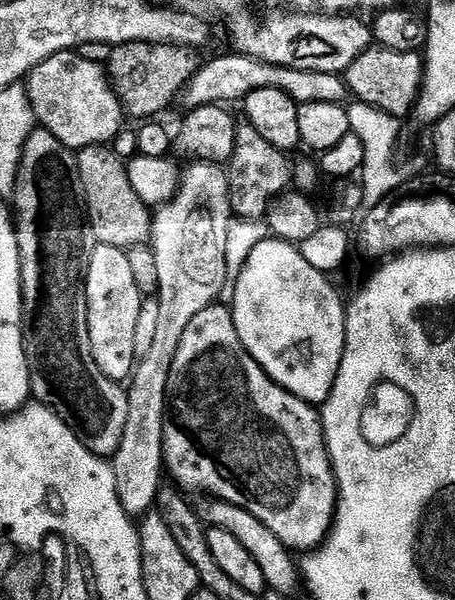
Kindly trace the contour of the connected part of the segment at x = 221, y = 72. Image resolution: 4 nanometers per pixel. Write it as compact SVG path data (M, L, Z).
M228 51L225 57L216 57L213 61L205 60L200 70L186 83L178 98L178 105L184 111L191 111L198 107L211 105L227 106L228 101L243 102L245 97L254 91L263 89L277 89L286 91L290 99L294 99L299 106L306 103L334 103L344 105L349 100L350 90L347 80L339 73L326 71L298 71L290 67L278 67L256 57L248 57L245 53Z

